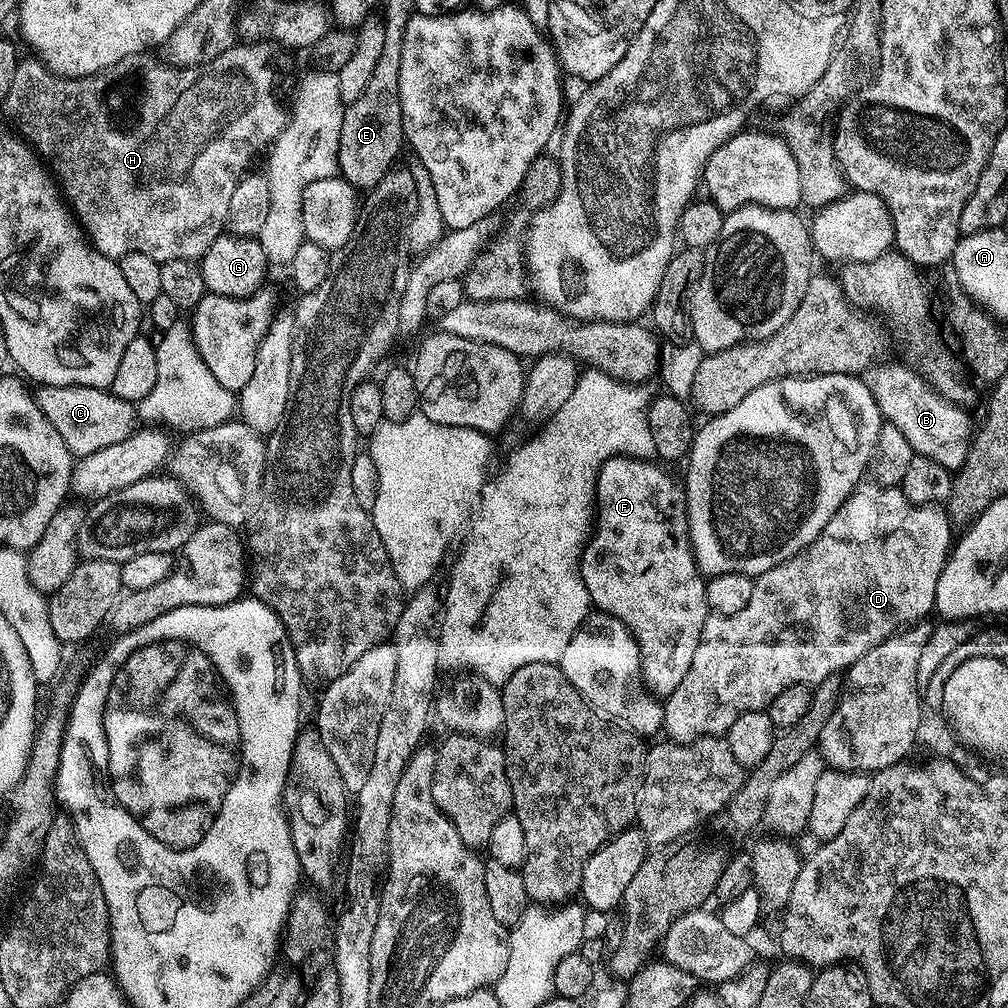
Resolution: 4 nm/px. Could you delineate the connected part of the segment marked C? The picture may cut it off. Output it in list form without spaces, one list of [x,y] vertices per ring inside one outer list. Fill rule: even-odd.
[[[77,384],[67,386],[37,387],[34,392],[42,414],[62,434],[62,442],[72,451],[73,457],[94,454],[94,450],[102,450],[106,446],[114,446],[132,435],[138,428],[138,412],[133,401],[123,400],[110,390],[103,388],[87,388]]]

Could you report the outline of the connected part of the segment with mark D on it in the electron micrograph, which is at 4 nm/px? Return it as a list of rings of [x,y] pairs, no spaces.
[[[861,482],[838,506],[834,518],[826,522],[822,534],[808,548],[803,548],[796,556],[791,556],[784,564],[774,566],[766,570],[761,576],[755,577],[754,590],[750,593],[750,602],[738,614],[729,616],[709,615],[708,620],[702,626],[702,634],[698,642],[698,650],[694,650],[694,662],[690,662],[690,670],[686,670],[686,678],[678,682],[678,686],[663,701],[664,705],[664,726],[663,735],[671,743],[689,744],[690,741],[696,740],[700,736],[724,736],[734,722],[747,712],[758,712],[767,709],[768,703],[786,686],[795,684],[807,684],[815,686],[821,684],[826,678],[843,673],[852,667],[858,658],[862,658],[874,646],[878,646],[883,640],[890,636],[895,636],[905,626],[911,626],[917,622],[923,621],[924,616],[930,613],[936,607],[936,591],[938,590],[938,578],[942,574],[944,564],[948,561],[950,549],[954,544],[954,525],[948,518],[948,513],[943,507],[929,506],[927,504],[911,504],[902,493],[899,487],[885,486],[879,482]]]

